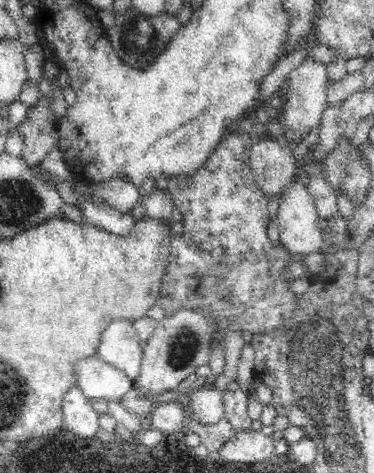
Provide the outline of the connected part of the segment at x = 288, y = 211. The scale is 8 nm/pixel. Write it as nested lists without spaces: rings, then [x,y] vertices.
[[[296,178],[285,190],[277,212],[279,240],[292,257],[320,251],[323,244],[320,219],[312,195]]]

